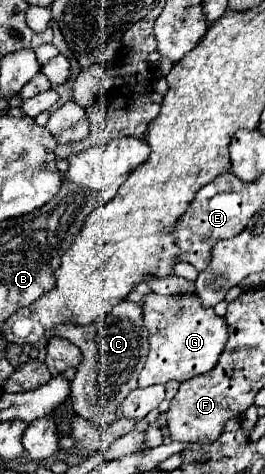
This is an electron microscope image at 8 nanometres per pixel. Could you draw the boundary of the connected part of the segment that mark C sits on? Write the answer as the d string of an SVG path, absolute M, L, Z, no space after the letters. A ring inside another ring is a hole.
M123 301L105 317L91 325L67 325L57 327L57 335L77 345L83 353L83 361L77 367L77 375L71 381L71 405L73 411L91 421L99 429L107 429L121 415L121 403L125 395L137 389L137 377L147 361L149 333L143 323L141 305Z

